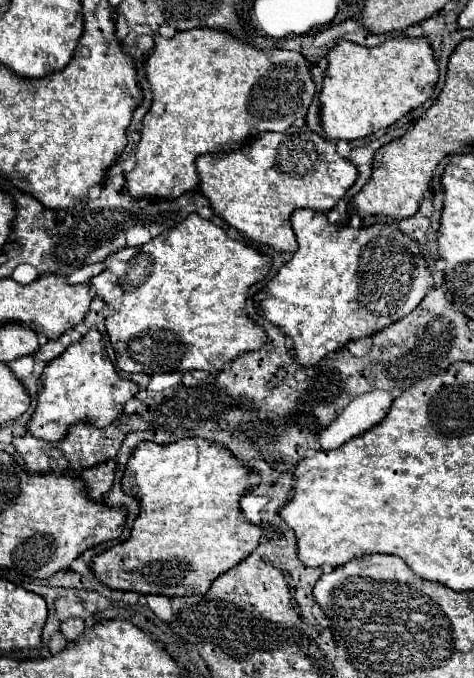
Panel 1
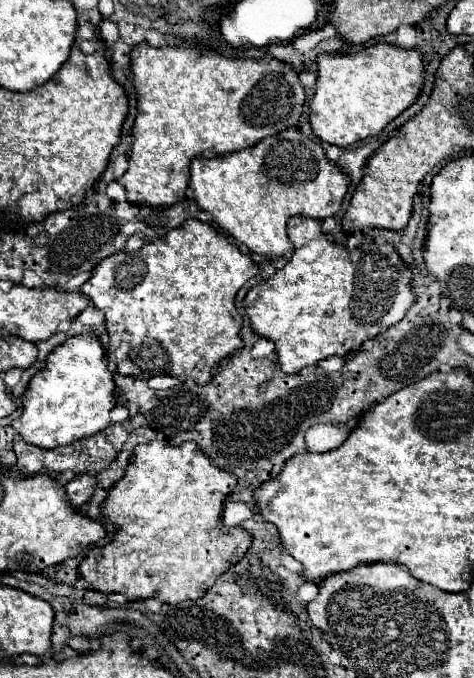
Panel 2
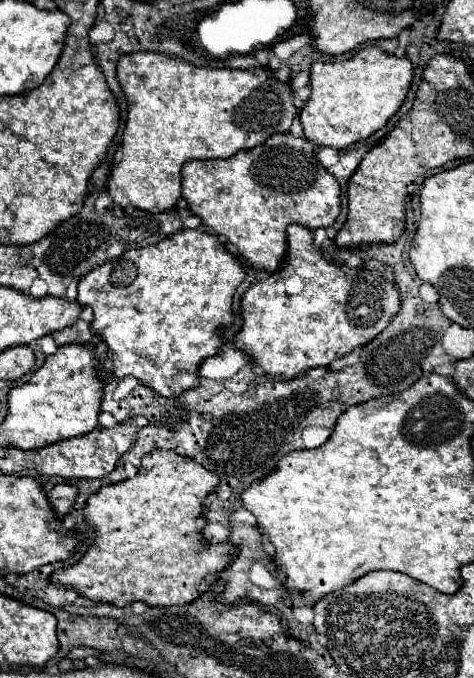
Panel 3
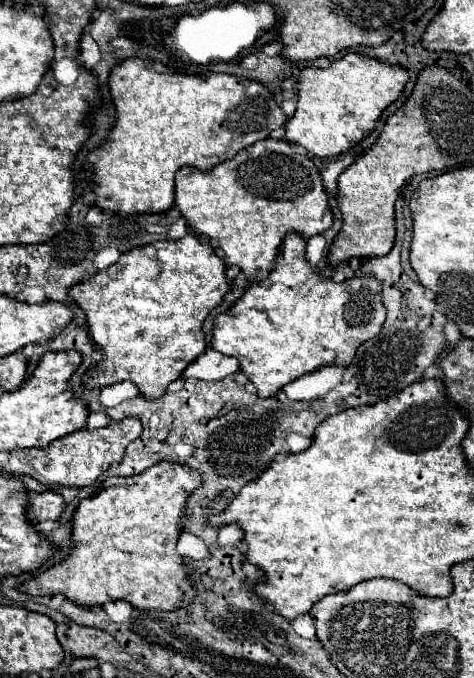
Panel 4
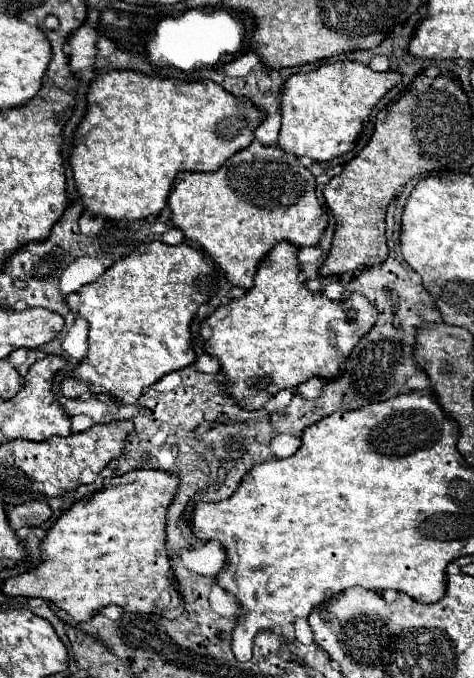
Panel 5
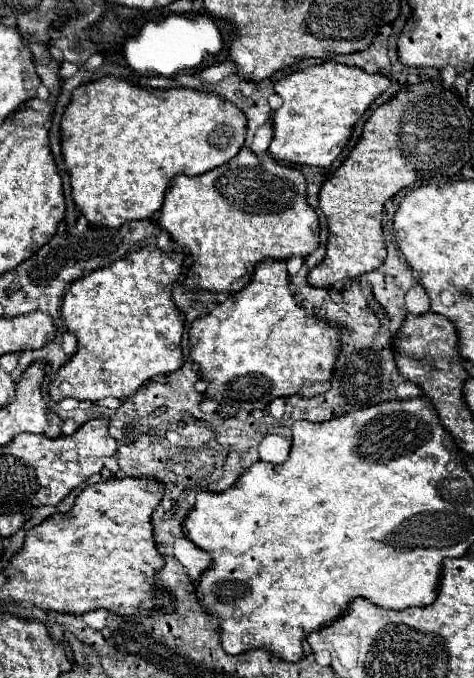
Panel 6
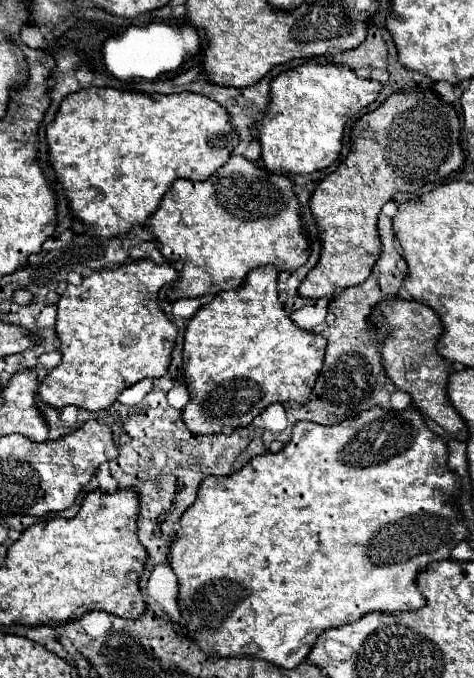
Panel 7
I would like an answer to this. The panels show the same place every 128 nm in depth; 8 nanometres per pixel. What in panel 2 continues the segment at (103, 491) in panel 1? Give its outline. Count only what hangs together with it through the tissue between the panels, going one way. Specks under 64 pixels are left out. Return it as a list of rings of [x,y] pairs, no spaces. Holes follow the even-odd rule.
[[[80,474],[72,482],[68,482],[66,484],[66,494],[68,494],[70,504],[74,508],[84,506],[92,498],[96,484],[98,484],[98,480],[96,480],[94,474]]]

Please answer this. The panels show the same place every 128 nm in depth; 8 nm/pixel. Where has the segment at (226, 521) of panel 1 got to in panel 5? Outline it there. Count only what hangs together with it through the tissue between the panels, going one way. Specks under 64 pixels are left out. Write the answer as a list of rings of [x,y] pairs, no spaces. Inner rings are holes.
[[[132,470],[124,476],[106,478],[102,490],[84,496],[64,512],[42,540],[42,564],[26,574],[4,582],[6,596],[44,598],[66,610],[76,622],[92,618],[92,612],[118,604],[126,612],[160,614],[176,618],[182,614],[180,592],[174,584],[170,558],[166,552],[166,512],[178,492],[178,478],[164,470]]]

